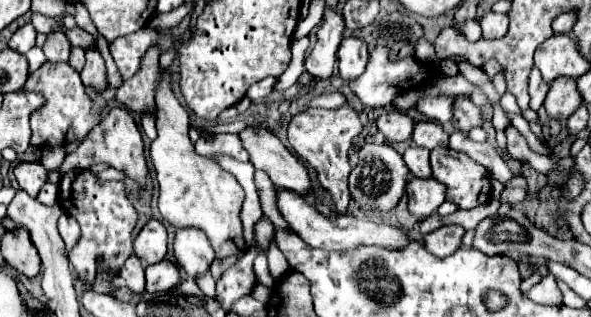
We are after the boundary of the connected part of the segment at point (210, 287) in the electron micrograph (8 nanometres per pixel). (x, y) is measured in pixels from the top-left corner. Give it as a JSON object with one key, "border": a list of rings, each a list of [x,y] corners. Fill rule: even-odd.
{"border":[[[206,273],[198,283],[200,283],[198,287],[204,291],[204,295],[212,297],[212,299],[218,301],[218,295],[216,295],[216,282],[210,273]]]}

